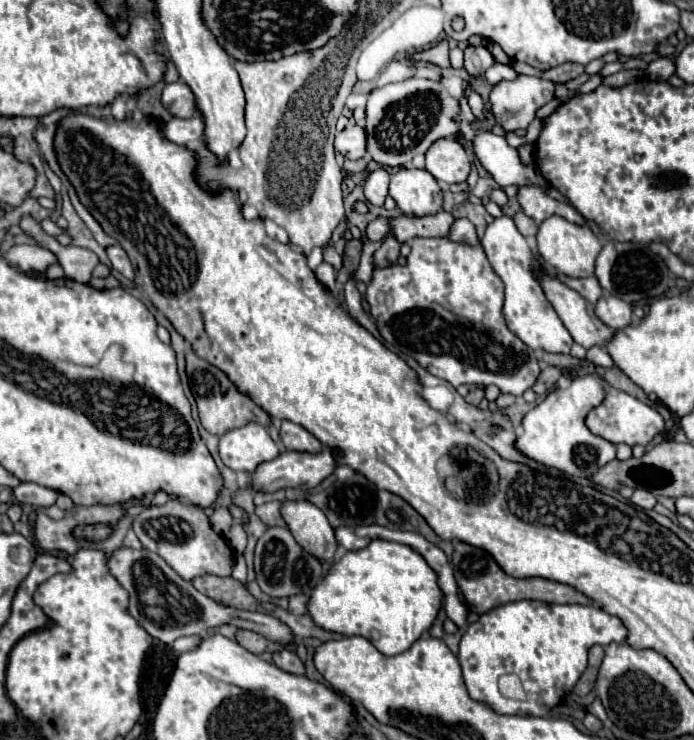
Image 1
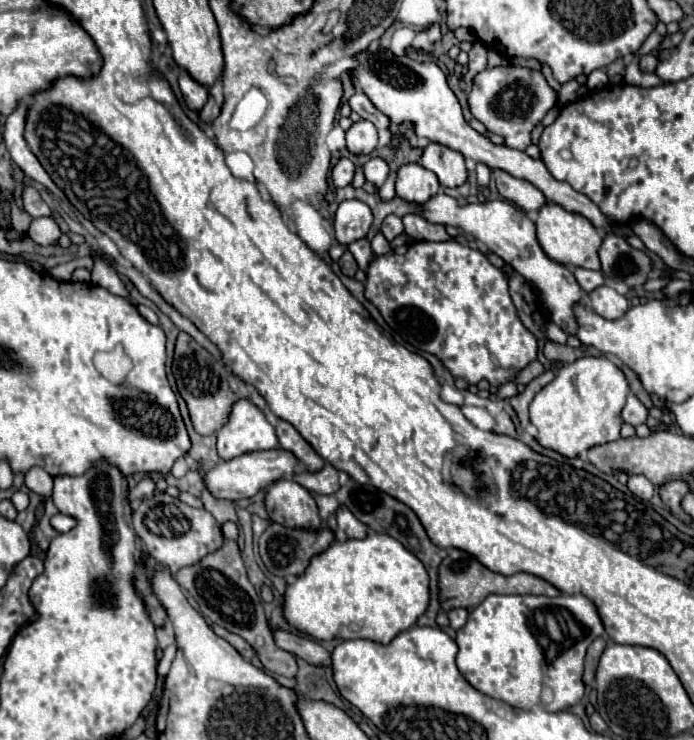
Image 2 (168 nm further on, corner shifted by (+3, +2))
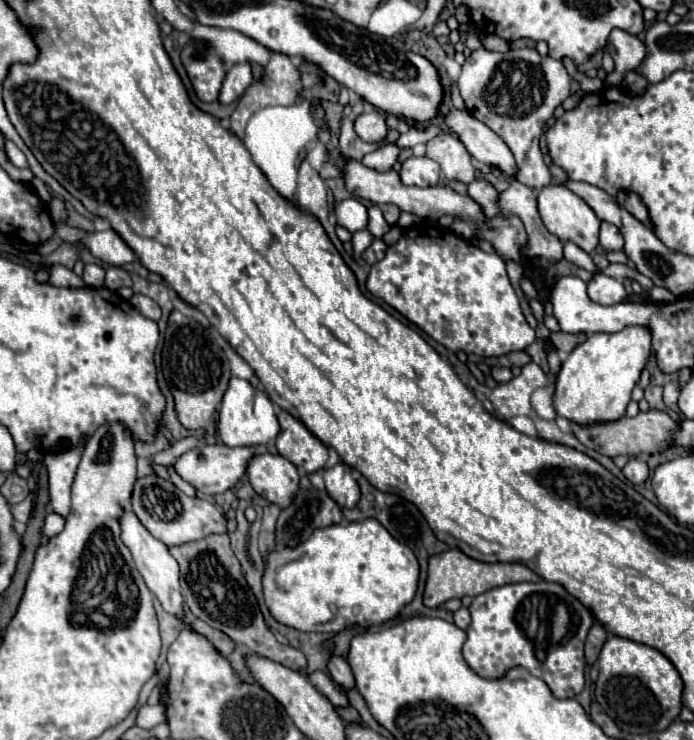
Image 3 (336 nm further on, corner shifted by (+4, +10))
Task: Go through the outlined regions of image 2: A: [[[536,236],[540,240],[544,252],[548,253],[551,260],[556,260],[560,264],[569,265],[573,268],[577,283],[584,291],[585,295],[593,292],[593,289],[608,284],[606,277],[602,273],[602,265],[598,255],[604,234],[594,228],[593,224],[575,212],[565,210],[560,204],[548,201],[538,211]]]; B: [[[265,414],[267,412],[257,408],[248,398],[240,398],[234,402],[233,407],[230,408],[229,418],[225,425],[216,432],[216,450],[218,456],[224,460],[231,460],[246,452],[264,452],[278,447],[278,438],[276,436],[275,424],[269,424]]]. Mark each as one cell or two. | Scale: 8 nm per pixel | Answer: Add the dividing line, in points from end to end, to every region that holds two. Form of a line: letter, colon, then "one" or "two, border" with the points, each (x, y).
A: two, border (573, 268), (580, 266), (601, 271)
B: one

